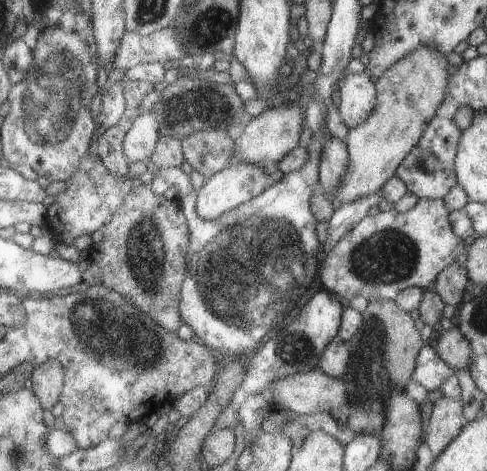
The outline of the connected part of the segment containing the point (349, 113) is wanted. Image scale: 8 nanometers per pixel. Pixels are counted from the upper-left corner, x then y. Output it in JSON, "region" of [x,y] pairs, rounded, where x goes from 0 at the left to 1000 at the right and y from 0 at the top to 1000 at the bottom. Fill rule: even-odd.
{"region":[[[708,157],[692,187],[692,238],[713,272],[741,268],[774,217],[766,170],[745,157]]]}

